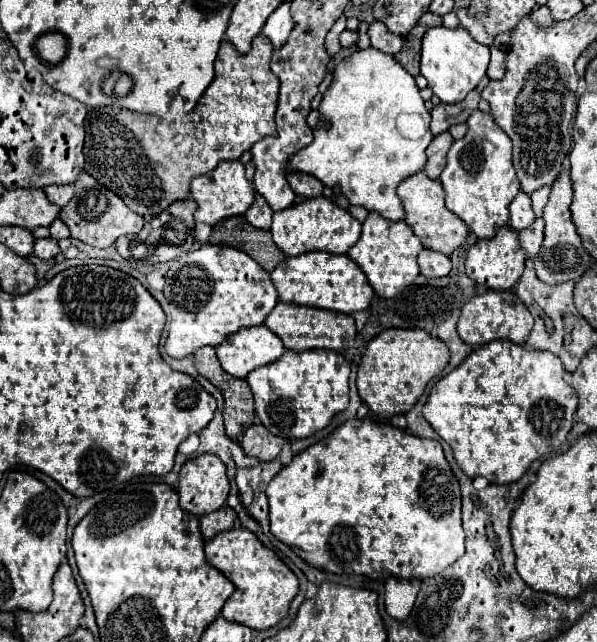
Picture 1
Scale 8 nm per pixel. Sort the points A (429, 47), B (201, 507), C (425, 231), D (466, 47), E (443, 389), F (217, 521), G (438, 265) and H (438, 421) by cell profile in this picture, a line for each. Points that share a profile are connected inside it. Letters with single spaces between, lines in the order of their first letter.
A D
B
C
E H
F
G

